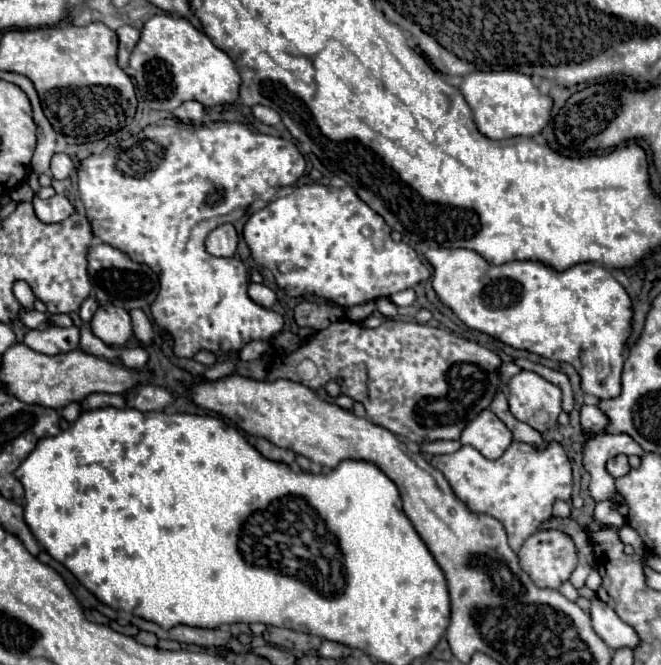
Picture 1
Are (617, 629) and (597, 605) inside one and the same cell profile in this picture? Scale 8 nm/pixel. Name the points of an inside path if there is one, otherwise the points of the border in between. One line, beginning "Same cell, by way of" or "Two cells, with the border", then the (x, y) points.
Same cell, by way of (606, 620)

